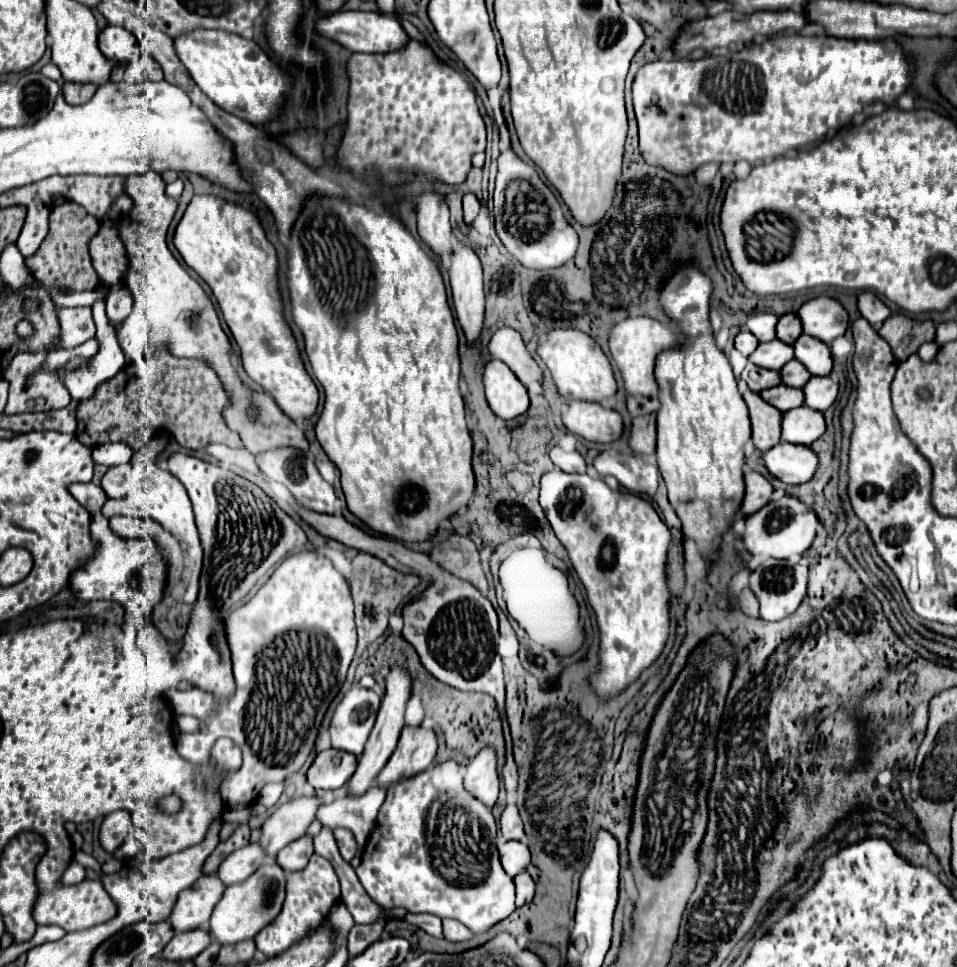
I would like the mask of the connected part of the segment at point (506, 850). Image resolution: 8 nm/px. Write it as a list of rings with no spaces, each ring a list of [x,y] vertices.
[[[508,840],[508,842],[498,844],[498,850],[500,850],[502,866],[510,876],[520,874],[530,864],[530,850],[528,850],[528,844],[524,842]]]

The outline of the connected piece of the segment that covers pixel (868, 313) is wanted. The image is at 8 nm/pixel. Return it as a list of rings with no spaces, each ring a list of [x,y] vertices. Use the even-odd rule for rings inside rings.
[[[862,292],[858,296],[858,310],[874,328],[880,328],[880,324],[892,314],[890,308],[874,292]]]

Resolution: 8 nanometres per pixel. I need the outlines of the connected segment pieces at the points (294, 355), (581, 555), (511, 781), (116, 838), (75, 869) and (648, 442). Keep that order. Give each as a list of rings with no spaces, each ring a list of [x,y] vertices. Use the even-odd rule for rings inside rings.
[[[194,196],[176,226],[174,246],[184,262],[212,288],[224,320],[240,346],[242,366],[292,420],[310,418],[320,394],[304,368],[296,338],[284,320],[278,286],[278,254],[258,218],[216,196]]]
[[[556,468],[554,472],[546,472],[546,474],[542,476],[542,480],[540,480],[540,506],[542,506],[542,510],[546,512],[546,518],[550,520],[550,524],[552,524],[552,528],[554,528],[558,540],[564,544],[564,548],[566,548],[566,552],[568,552],[568,558],[570,558],[570,562],[572,562],[572,566],[574,566],[574,570],[576,570],[580,582],[584,584],[584,588],[586,588],[586,592],[588,592],[590,606],[592,606],[594,612],[596,612],[596,620],[598,620],[598,628],[600,628],[600,632],[602,632],[602,634],[600,634],[602,640],[600,640],[600,652],[598,652],[598,656],[600,656],[600,668],[598,668],[598,674],[592,676],[592,686],[594,686],[594,690],[596,690],[596,694],[598,694],[600,698],[612,698],[612,696],[620,694],[630,682],[634,682],[634,680],[640,676],[640,672],[642,672],[646,666],[650,666],[650,664],[660,656],[660,652],[662,652],[662,648],[664,648],[664,644],[666,644],[666,640],[668,640],[668,626],[670,626],[668,600],[670,600],[670,594],[668,594],[668,590],[666,590],[664,564],[666,564],[666,554],[668,554],[668,544],[670,544],[670,530],[668,530],[668,526],[660,520],[660,516],[656,514],[656,510],[652,508],[652,504],[646,502],[646,500],[642,500],[640,496],[630,494],[630,492],[610,490],[610,488],[606,486],[606,482],[600,480],[600,478],[592,478],[592,476],[588,476],[588,474],[564,474],[564,472],[560,472],[558,468]]]
[[[508,754],[508,760],[506,760],[506,766],[504,766],[502,774],[504,774],[506,790],[508,790],[508,792],[516,792],[516,788],[518,788],[518,766],[516,766],[516,762],[512,760],[512,754]]]
[[[124,810],[112,812],[104,818],[102,828],[100,828],[100,844],[108,854],[112,854],[118,846],[122,846],[122,842],[128,836],[130,824],[132,824],[130,814]]]
[[[72,860],[72,862],[68,864],[68,868],[64,870],[64,874],[62,874],[62,878],[60,878],[60,884],[70,886],[70,884],[78,884],[78,882],[82,882],[82,880],[84,880],[84,866],[78,864],[76,860]]]
[[[654,412],[634,418],[630,446],[636,454],[656,452],[656,414]]]

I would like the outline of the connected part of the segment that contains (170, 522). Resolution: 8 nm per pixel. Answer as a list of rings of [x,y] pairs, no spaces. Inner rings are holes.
[[[154,466],[150,472],[146,472],[142,482],[136,482],[132,486],[130,494],[124,500],[108,500],[104,504],[104,508],[102,508],[102,512],[108,518],[112,518],[116,514],[134,516],[134,518],[150,516],[156,522],[160,522],[170,534],[174,534],[180,542],[190,544],[188,554],[192,556],[196,566],[192,568],[192,574],[188,578],[188,586],[186,586],[186,592],[182,596],[182,602],[186,602],[186,604],[194,604],[196,602],[196,598],[198,598],[198,578],[200,578],[200,562],[202,562],[202,544],[200,544],[200,536],[198,536],[198,528],[196,528],[196,522],[194,522],[194,512],[192,512],[192,504],[190,504],[190,498],[186,494],[186,488],[182,486],[182,482],[174,474]]]

